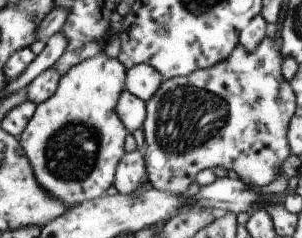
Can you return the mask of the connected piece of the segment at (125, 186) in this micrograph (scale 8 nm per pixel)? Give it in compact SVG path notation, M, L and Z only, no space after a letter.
M134 149L125 152L115 166L112 186L121 195L132 195L146 178L143 155Z

